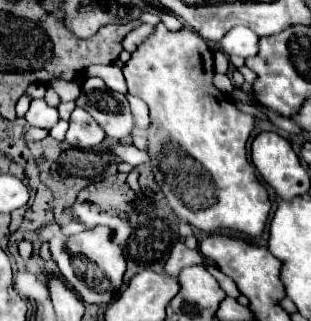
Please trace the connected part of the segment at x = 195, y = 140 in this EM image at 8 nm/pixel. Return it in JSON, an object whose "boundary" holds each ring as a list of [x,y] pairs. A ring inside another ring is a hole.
{"boundary":[[[155,25],[155,31],[131,53],[131,59],[123,67],[127,91],[143,99],[149,107],[151,125],[147,129],[147,155],[151,159],[153,177],[165,195],[169,207],[179,219],[195,225],[201,231],[235,231],[247,237],[257,237],[265,229],[271,201],[267,189],[259,183],[255,169],[247,161],[247,139],[253,131],[255,119],[251,113],[243,113],[229,101],[213,83],[213,51],[195,35],[195,31],[183,27],[169,31],[165,25]]]}

